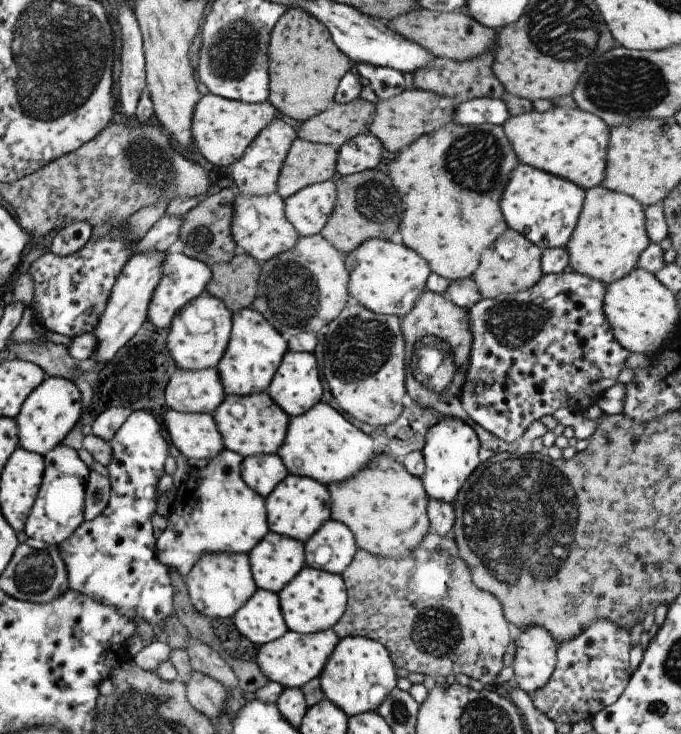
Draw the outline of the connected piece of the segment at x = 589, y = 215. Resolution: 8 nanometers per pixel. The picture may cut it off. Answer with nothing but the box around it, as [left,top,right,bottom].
[564,187,650,286]

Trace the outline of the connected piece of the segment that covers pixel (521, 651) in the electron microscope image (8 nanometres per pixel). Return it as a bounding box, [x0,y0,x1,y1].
[512,626,557,694]

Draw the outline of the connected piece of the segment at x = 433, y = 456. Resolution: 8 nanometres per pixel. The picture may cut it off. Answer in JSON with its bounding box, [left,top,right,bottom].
[420,415,480,503]

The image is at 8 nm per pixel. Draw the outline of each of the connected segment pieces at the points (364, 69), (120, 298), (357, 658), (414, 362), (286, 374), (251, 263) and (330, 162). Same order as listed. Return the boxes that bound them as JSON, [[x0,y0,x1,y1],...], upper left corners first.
[[354,64,404,101],[90,251,167,365],[318,635,398,718],[399,291,471,409],[263,351,323,417],[205,251,259,313],[276,138,337,198]]

